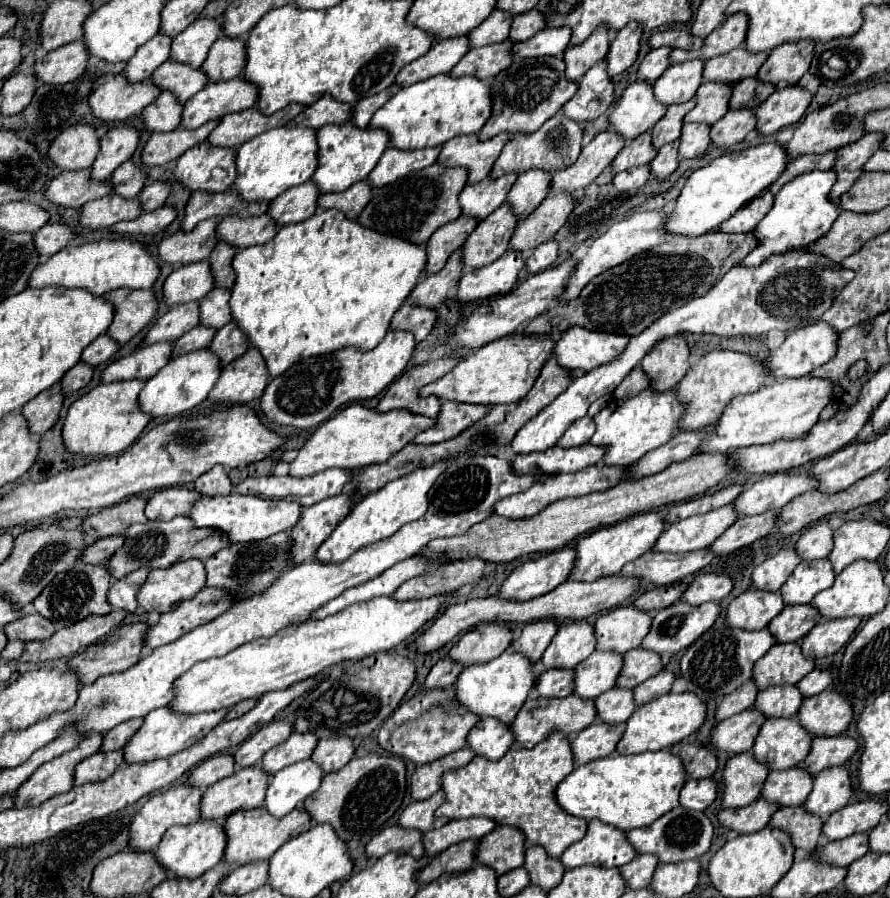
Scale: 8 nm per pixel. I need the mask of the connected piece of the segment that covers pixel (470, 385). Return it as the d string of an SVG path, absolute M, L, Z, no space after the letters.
M512 337L496 339L480 347L474 355L462 359L442 379L420 389L420 397L436 395L440 401L472 403L472 405L500 405L522 399L534 385L544 363L552 357L554 341L550 337L536 337L530 345L516 345Z

